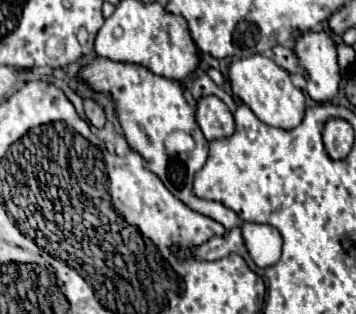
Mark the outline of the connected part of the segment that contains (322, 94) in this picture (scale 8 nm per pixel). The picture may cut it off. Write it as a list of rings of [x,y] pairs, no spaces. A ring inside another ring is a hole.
[[[309,32],[295,42],[301,66],[307,70],[307,94],[319,102],[331,102],[339,88],[337,50],[329,32]]]

